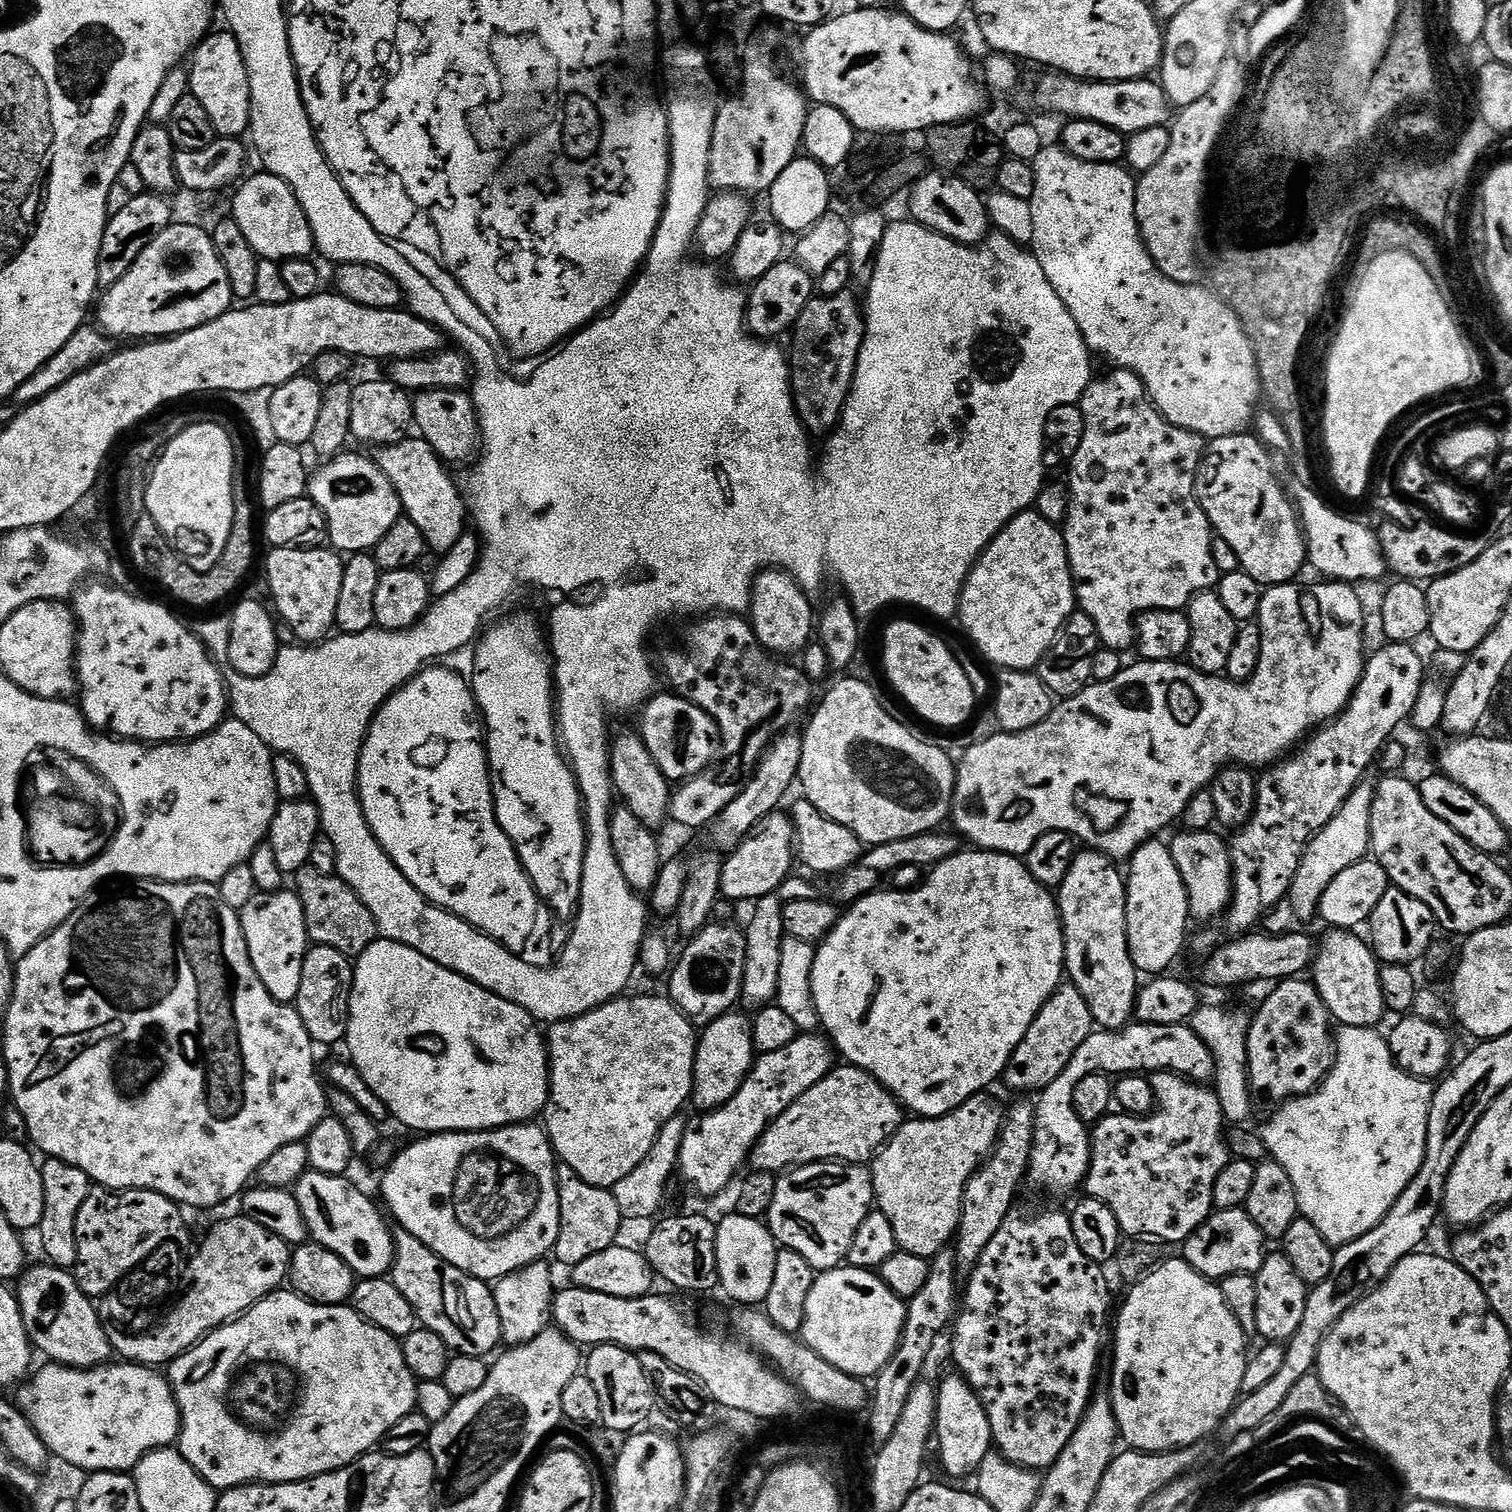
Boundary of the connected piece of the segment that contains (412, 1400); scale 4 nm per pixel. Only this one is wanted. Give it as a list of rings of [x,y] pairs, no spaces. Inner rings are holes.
[[[277,1290],[272,1295],[262,1298],[250,1310],[246,1310],[241,1316],[214,1329],[210,1335],[199,1340],[197,1344],[167,1365],[166,1375],[169,1384],[172,1385],[172,1393],[180,1407],[180,1439],[178,1451],[184,1456],[186,1462],[197,1471],[202,1479],[215,1490],[227,1490],[237,1488],[243,1484],[289,1484],[299,1480],[309,1480],[315,1476],[321,1476],[327,1472],[333,1472],[339,1468],[352,1464],[359,1456],[367,1456],[383,1441],[390,1429],[414,1412],[417,1407],[416,1394],[418,1380],[413,1376],[403,1356],[401,1341],[391,1336],[386,1330],[374,1326],[368,1320],[364,1320],[350,1306],[343,1304],[315,1304],[307,1300],[295,1290]],[[279,1388],[284,1391],[284,1397],[277,1402],[276,1408],[284,1412],[279,1416],[272,1412],[268,1416],[269,1424],[260,1424],[260,1416],[252,1412],[251,1400],[276,1400],[280,1396]]]

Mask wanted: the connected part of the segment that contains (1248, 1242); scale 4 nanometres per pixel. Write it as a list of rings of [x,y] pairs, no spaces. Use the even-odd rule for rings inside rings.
[[[1244,1208],[1225,1212],[1213,1211],[1204,1224],[1192,1236],[1183,1241],[1182,1259],[1198,1274],[1213,1282],[1225,1280],[1234,1274],[1251,1276],[1262,1270],[1266,1255],[1266,1238]]]

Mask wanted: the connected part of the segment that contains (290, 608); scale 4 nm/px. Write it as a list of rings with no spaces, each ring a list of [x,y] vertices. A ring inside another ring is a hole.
[[[328,546],[273,547],[269,552],[268,592],[276,603],[275,615],[282,624],[284,619],[285,626],[300,639],[297,641],[308,646],[321,643],[336,626],[334,614],[344,569],[341,553]]]

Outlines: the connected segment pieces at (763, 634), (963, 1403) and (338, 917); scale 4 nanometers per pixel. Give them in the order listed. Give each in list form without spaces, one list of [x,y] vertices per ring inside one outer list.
[[[773,573],[771,576],[761,574],[756,577],[752,583],[750,623],[765,650],[772,654],[803,652],[814,636],[814,612],[812,616],[812,604],[808,600],[811,600],[809,593],[799,588],[791,576],[780,579]]]
[[[953,1374],[938,1384],[936,1394],[936,1427],[934,1440],[940,1443],[940,1464],[952,1476],[968,1476],[979,1472],[982,1458],[993,1451],[990,1422],[980,1396],[963,1375]]]
[[[312,864],[294,873],[294,891],[302,902],[302,910],[306,914],[306,930],[308,939],[313,945],[321,944],[338,950],[343,956],[355,958],[366,950],[376,939],[378,933],[374,914],[366,910],[362,898],[354,894],[354,890],[342,877],[335,874],[322,874]]]

